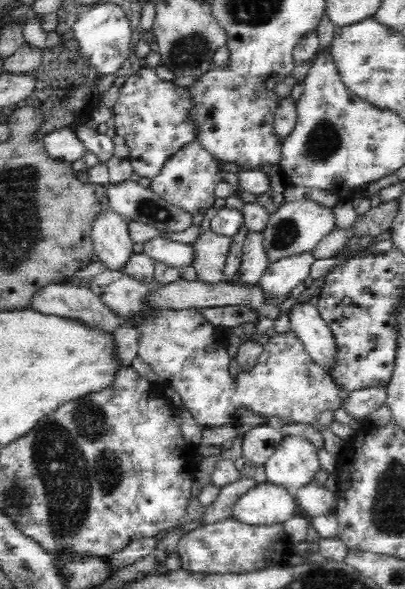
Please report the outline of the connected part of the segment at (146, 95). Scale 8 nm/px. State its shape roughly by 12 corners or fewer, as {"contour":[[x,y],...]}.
{"contour":[[141,68],[112,115],[134,174],[196,138],[185,88]]}

